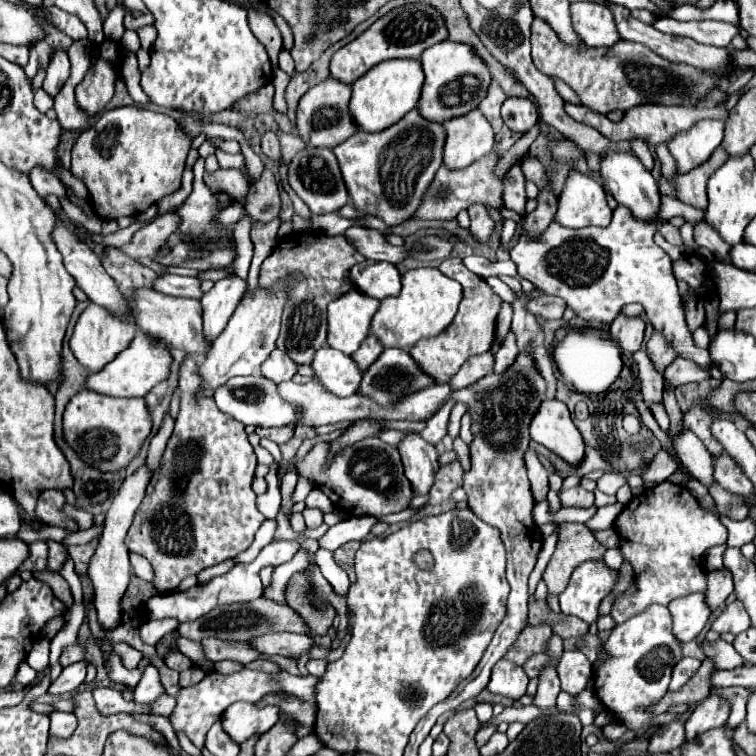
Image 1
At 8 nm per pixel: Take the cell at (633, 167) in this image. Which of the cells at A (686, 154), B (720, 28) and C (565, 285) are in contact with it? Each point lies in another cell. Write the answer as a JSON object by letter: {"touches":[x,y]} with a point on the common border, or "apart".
{"A":"apart","B":"apart","C":{"touches":[645,220]}}

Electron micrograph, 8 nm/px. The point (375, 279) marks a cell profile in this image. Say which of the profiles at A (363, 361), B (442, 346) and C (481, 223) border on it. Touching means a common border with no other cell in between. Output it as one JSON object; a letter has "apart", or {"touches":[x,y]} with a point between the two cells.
{"A":"apart","B":"apart","C":"apart"}

